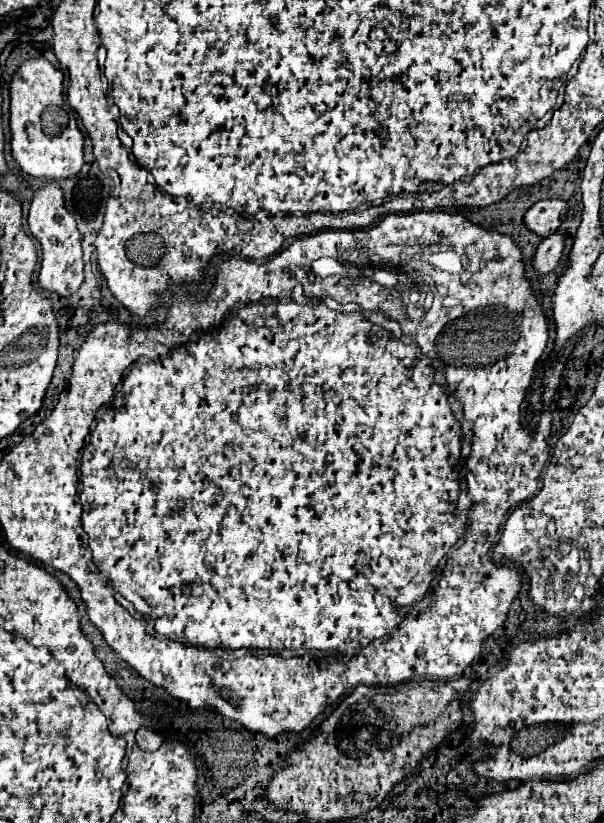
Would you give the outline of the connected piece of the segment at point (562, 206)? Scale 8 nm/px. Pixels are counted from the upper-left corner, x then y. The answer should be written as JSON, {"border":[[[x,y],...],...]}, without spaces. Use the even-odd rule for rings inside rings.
{"border":[[[541,200],[533,204],[525,214],[525,226],[539,234],[541,238],[551,236],[561,226],[567,212],[567,202],[563,200]]]}

